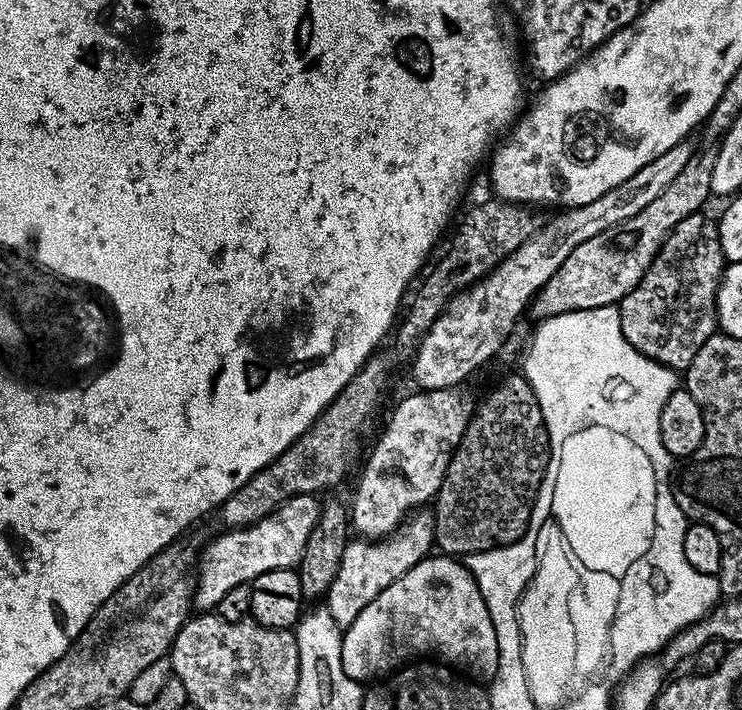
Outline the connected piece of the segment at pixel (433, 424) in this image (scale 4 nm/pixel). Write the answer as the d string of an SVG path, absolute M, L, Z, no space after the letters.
M456 388L416 390L392 412L380 441L372 448L356 493L350 500L355 535L375 542L391 536L413 512L435 497L450 466L452 452L463 438L474 413L474 402L457 396Z

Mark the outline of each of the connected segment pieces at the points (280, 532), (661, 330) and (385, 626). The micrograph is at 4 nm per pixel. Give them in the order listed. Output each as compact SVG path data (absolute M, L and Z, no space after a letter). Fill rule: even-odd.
M315 495L295 496L257 524L221 531L221 536L205 552L203 549L199 557L198 575L194 580L195 607L215 609L226 590L234 590L239 584L251 585L270 570L295 569L302 558L302 550L306 550L306 538L310 538L310 530L314 530L318 522L321 507L321 501Z
M703 211L691 212L674 226L638 286L618 305L626 342L677 374L683 373L694 362L694 354L713 339L714 312L710 305L726 267L717 221L704 215ZM640 306L646 312L640 312Z
M447 554L425 556L398 582L390 582L351 626L343 629L340 657L346 678L379 681L405 667L407 656L443 662L481 686L491 685L498 674L498 638L490 610L476 580L459 559Z

